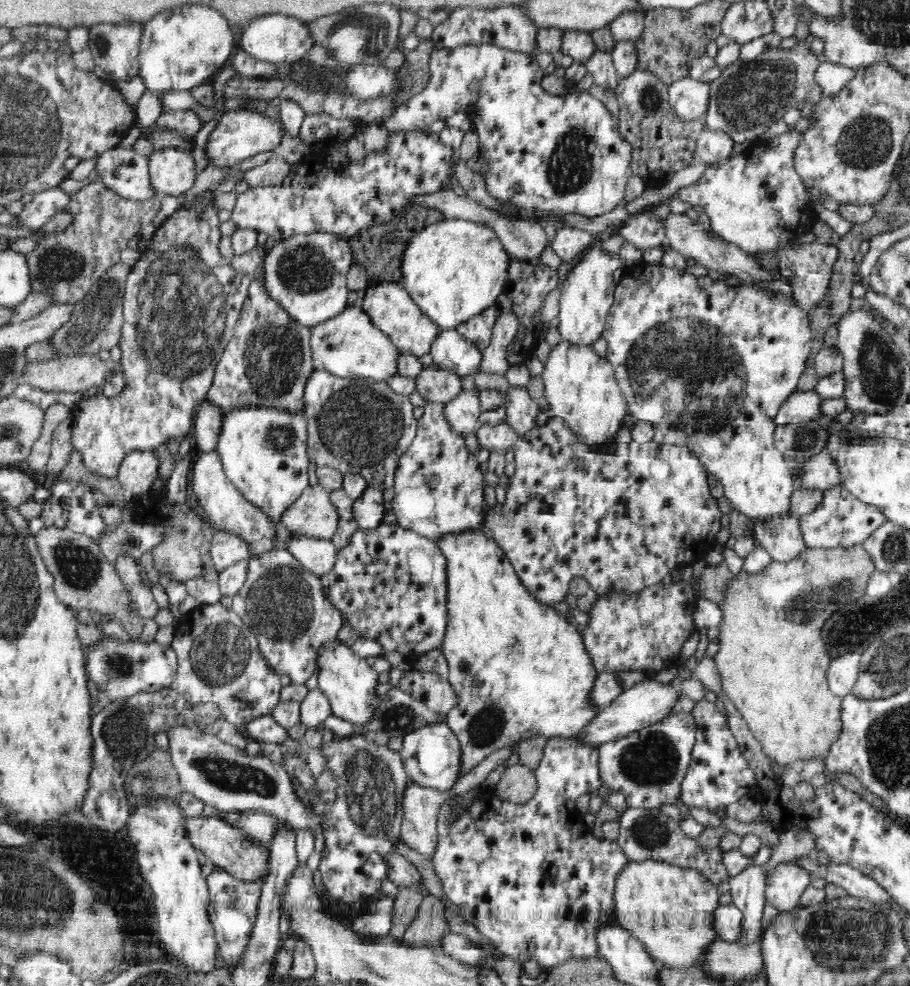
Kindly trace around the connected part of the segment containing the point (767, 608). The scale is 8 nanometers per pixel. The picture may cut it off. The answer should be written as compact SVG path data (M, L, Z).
M856 543L849 547L809 548L798 560L784 563L773 560L762 574L749 576L740 570L737 576L732 576L726 602L719 605L722 612L717 637L720 648L713 659L722 678L723 694L728 696L763 752L776 766L818 761L823 764L822 771L829 772L825 770L826 762L843 729L843 698L829 688L827 672L831 657L818 632L822 622L838 608L840 594L844 600L862 596L874 571L874 559L863 543Z

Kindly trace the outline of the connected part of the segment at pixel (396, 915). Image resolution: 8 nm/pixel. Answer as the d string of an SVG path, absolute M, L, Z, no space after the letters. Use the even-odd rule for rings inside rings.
M400 887L400 894L393 902L389 934L389 937L399 944L404 944L404 934L410 928L410 924L416 920L422 899L415 890Z

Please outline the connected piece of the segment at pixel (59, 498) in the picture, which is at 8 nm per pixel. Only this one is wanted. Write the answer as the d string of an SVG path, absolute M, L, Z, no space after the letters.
M57 481L50 489L50 496L44 502L44 512L40 514L46 527L71 529L74 532L89 536L93 541L102 540L108 526L100 516L99 506L96 506L96 496L86 483L74 481Z

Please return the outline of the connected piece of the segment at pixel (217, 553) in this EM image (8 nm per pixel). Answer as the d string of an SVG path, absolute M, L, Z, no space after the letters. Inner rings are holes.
M216 528L211 543L210 554L217 572L235 562L252 557L253 548L250 541L238 533Z

